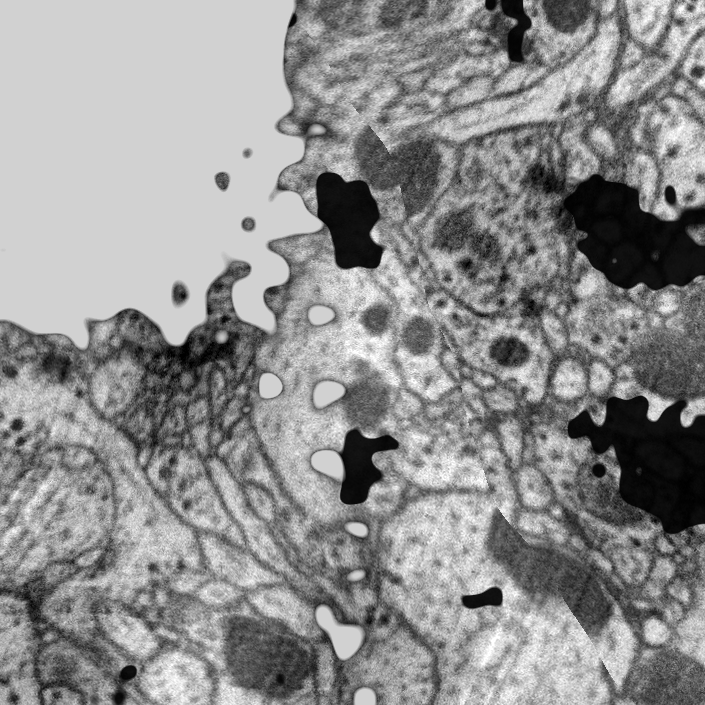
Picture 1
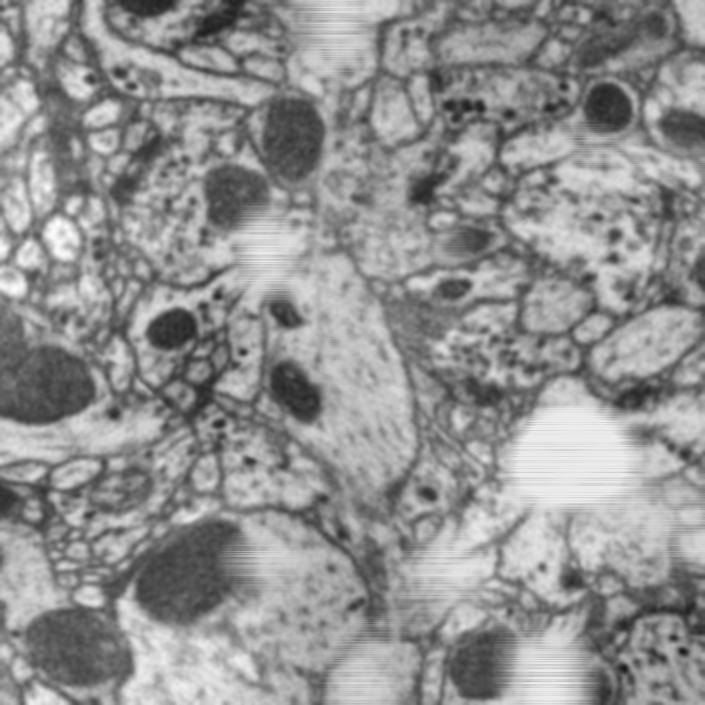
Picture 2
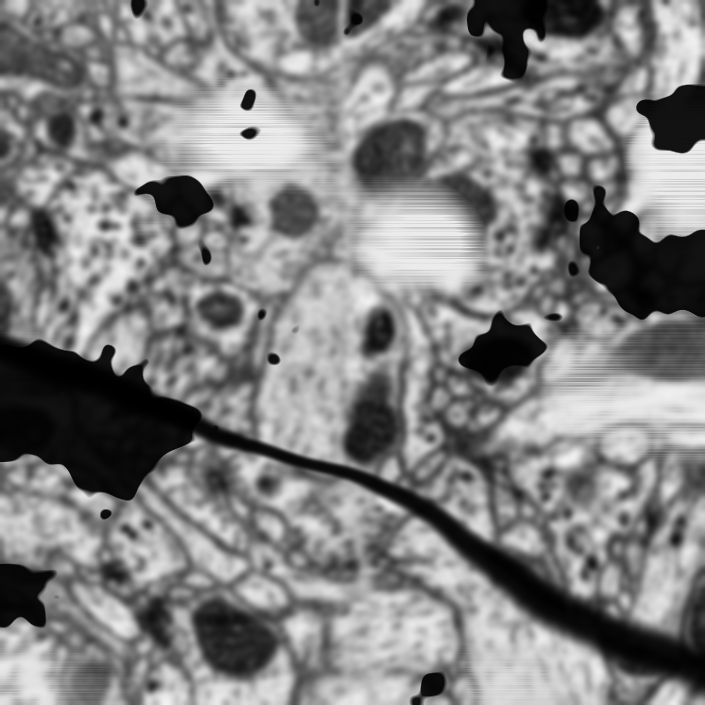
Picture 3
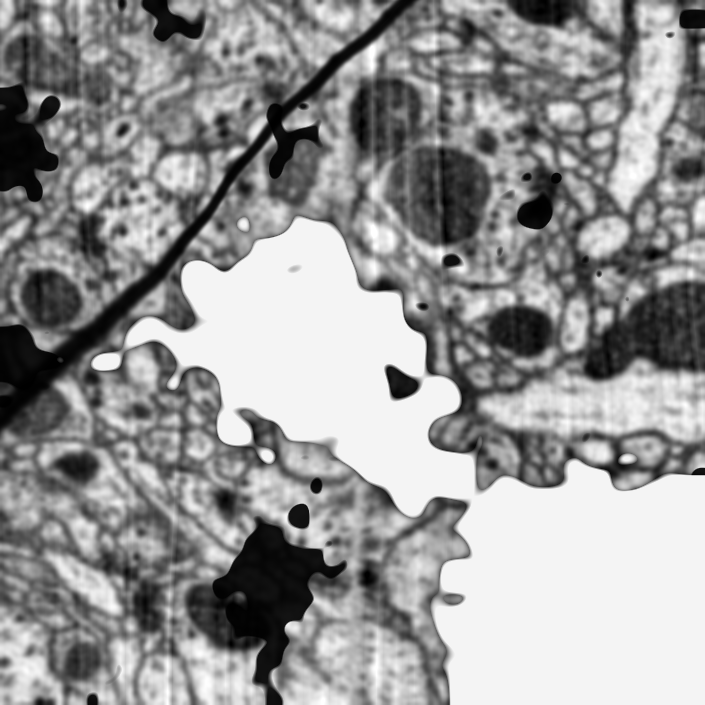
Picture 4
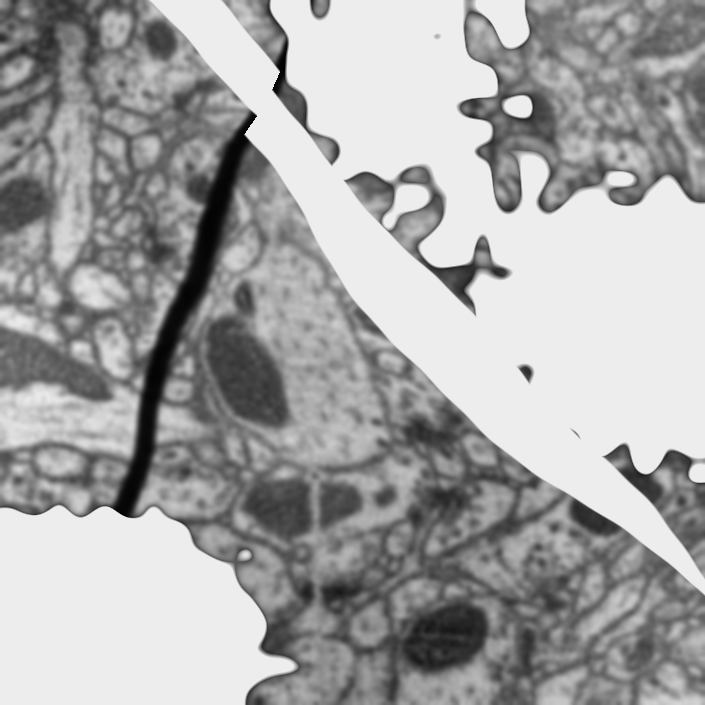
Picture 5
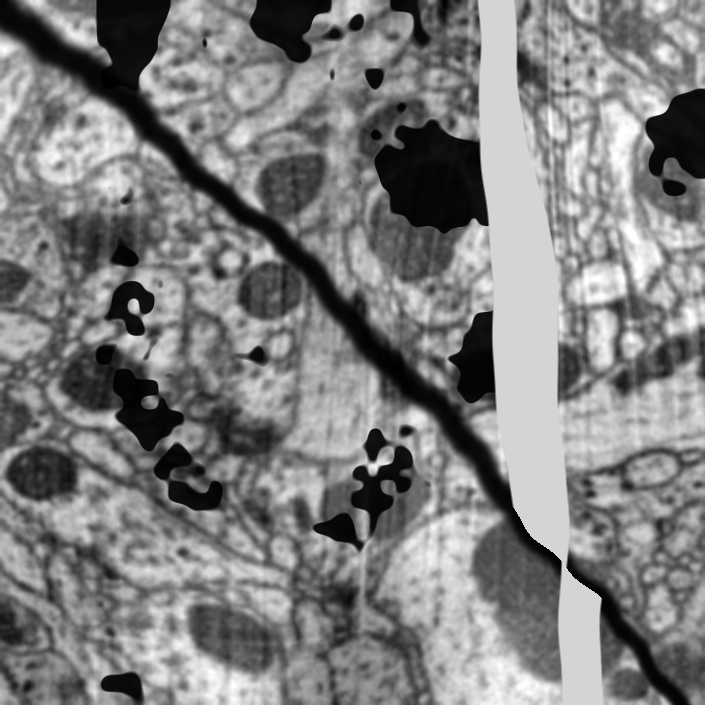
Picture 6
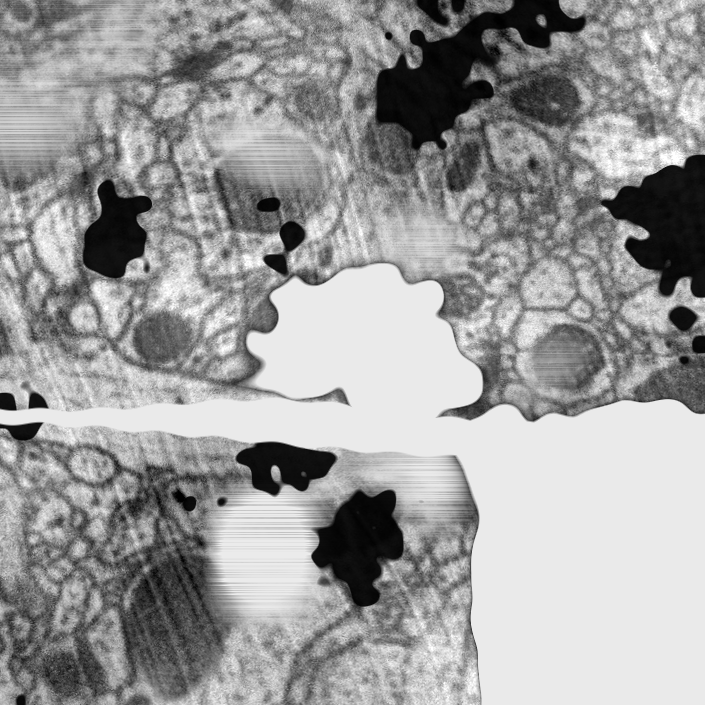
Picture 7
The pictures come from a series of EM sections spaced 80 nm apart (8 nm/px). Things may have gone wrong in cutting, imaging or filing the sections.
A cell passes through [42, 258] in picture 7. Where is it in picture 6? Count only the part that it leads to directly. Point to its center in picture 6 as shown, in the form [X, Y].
[619, 126]

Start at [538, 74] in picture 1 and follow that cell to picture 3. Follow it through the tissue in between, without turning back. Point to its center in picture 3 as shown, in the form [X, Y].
[483, 79]

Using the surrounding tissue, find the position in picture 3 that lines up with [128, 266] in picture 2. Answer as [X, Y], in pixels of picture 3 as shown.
[550, 291]

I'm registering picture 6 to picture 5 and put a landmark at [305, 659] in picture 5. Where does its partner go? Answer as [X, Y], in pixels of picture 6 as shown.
[371, 658]

